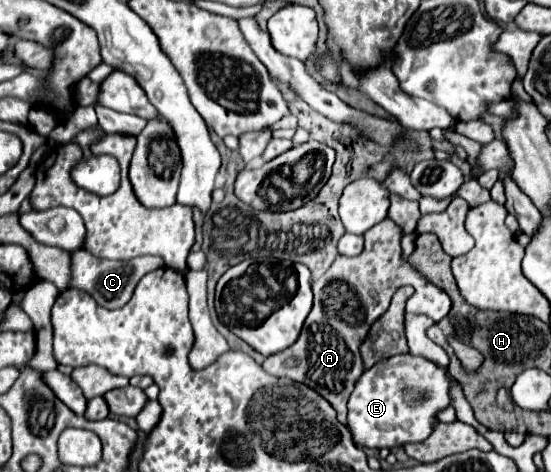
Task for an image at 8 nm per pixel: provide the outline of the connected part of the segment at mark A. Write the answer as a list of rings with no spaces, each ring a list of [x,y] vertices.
[[[385,218],[365,232],[365,248],[361,254],[351,258],[337,256],[333,266],[321,278],[313,280],[315,304],[303,324],[299,340],[287,350],[265,358],[263,370],[273,376],[285,376],[293,382],[311,386],[331,402],[331,406],[337,410],[337,418],[347,424],[347,398],[357,380],[353,374],[363,374],[365,370],[359,346],[365,340],[371,324],[389,308],[389,300],[395,290],[405,284],[415,288],[413,296],[409,298],[409,312],[421,312],[405,314],[405,334],[411,354],[423,356],[441,366],[449,366],[447,352],[427,336],[427,330],[449,314],[451,300],[441,288],[427,282],[423,274],[413,270],[413,266],[403,260],[401,228],[391,218]]]

